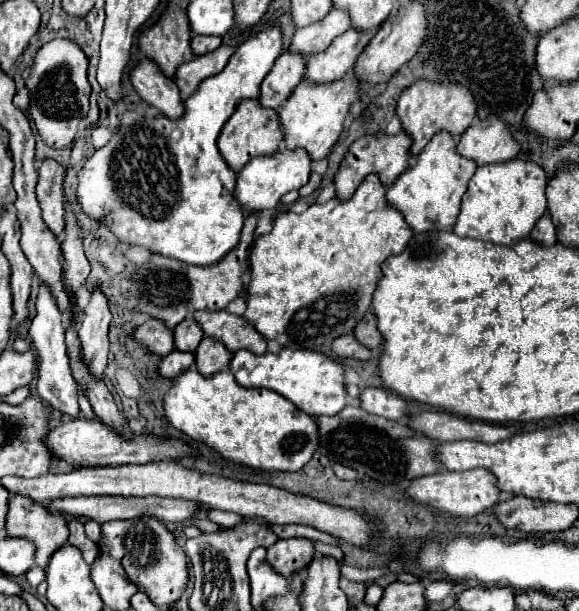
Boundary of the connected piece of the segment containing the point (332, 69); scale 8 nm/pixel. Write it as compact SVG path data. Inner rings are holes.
M347 30L337 36L323 52L311 54L307 58L307 78L311 82L333 82L351 72L355 60L369 44L371 34L359 34L357 30Z

